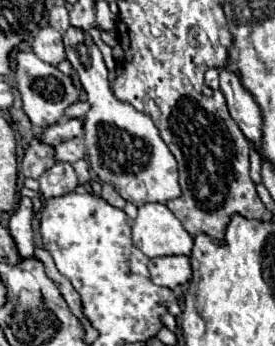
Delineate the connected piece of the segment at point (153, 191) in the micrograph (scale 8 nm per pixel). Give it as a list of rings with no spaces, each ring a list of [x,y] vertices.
[[[69,27],[63,35],[63,45],[67,61],[79,75],[81,89],[85,91],[87,103],[91,105],[87,115],[81,119],[91,171],[99,177],[101,183],[113,185],[113,189],[125,201],[137,207],[145,203],[167,203],[171,199],[177,199],[181,195],[181,187],[177,181],[179,171],[173,153],[169,151],[169,147],[165,147],[165,141],[161,139],[161,133],[157,131],[149,115],[137,111],[133,105],[123,103],[113,95],[105,61],[91,35]]]

